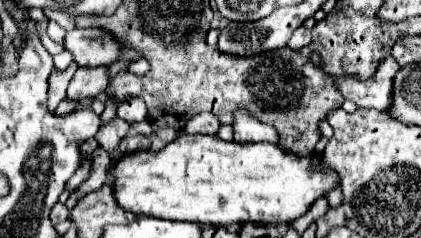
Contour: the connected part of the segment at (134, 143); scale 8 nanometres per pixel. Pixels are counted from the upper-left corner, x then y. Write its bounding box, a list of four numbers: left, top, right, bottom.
[119,135,151,153]

